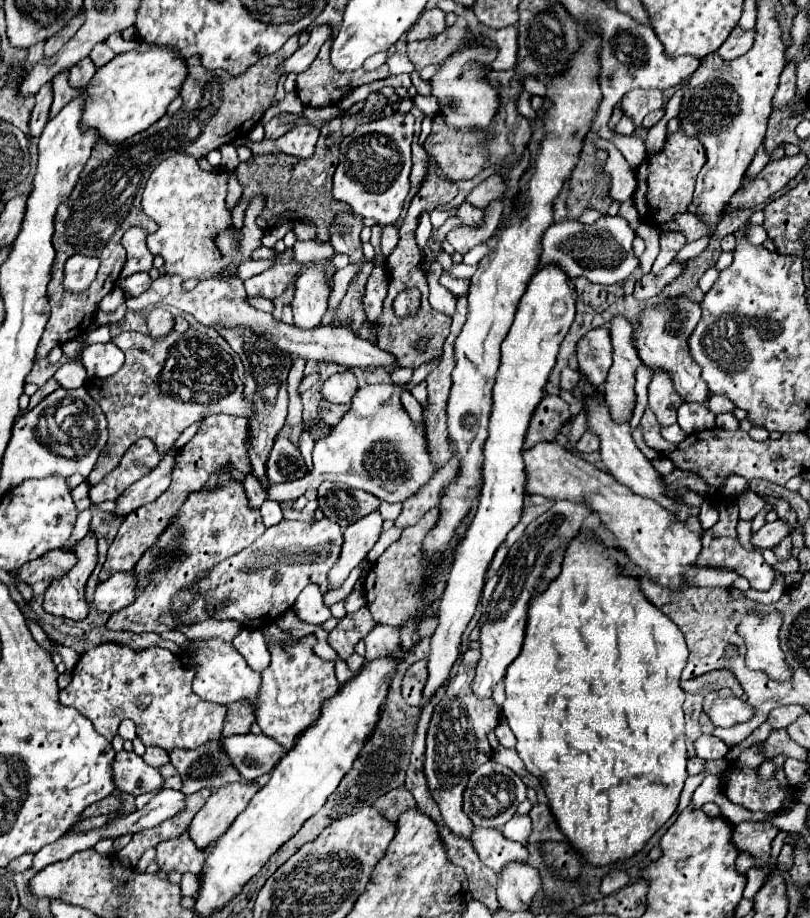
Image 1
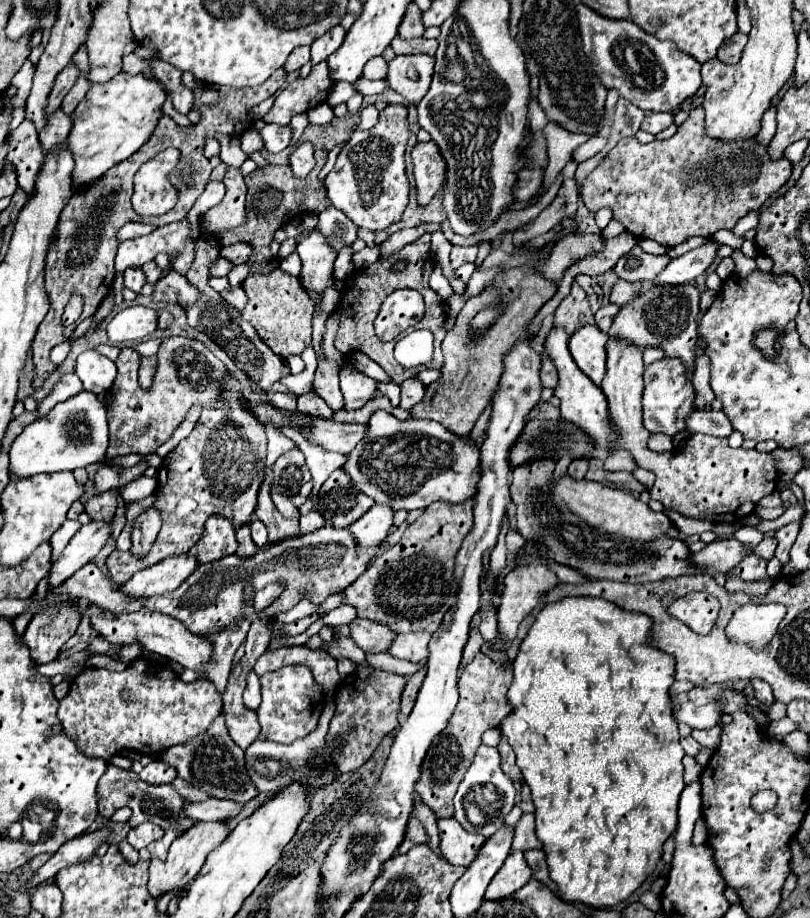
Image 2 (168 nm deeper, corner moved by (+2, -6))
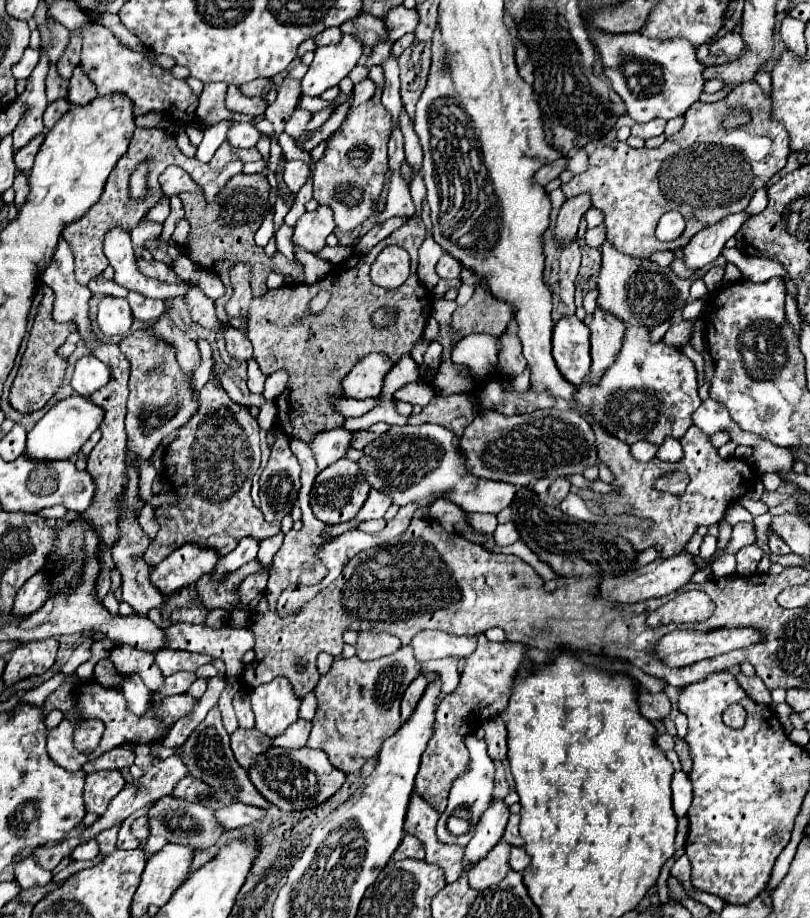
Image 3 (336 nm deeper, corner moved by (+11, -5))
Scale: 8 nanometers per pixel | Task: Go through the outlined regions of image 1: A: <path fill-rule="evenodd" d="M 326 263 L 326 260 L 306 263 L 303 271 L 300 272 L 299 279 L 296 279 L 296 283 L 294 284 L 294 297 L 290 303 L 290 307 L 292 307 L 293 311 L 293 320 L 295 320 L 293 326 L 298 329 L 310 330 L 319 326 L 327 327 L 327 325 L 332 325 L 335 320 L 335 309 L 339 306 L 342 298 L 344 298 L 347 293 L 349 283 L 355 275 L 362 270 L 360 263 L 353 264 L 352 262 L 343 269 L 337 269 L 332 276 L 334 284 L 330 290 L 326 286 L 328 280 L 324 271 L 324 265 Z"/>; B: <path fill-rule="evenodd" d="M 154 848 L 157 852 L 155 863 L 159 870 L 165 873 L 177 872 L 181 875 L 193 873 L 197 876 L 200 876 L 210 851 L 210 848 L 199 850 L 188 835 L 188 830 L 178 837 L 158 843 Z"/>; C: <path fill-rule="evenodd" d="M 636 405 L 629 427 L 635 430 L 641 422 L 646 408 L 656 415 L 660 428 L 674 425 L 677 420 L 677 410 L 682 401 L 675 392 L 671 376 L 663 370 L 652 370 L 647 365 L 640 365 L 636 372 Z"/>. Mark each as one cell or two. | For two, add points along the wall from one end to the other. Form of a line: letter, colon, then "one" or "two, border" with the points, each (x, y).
A: two, border (330, 290), (326, 299), (326, 312), (320, 319), (321, 325)
B: one
C: two, border (653, 371), (647, 388), (648, 407)

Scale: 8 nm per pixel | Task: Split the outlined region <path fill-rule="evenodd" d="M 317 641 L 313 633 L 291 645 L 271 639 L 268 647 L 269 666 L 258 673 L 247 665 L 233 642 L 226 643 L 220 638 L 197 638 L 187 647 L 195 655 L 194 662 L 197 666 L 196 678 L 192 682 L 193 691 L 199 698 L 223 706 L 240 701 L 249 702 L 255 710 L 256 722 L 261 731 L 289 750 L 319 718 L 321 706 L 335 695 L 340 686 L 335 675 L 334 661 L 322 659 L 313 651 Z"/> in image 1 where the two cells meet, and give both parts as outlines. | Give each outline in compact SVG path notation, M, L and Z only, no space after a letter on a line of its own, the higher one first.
M313 633L291 645L275 639L269 641L270 663L262 671L256 722L267 737L274 739L286 750L293 748L302 733L319 718L321 706L335 695L340 686L335 675L334 661L322 659L313 651L317 641Z
M220 638L209 640L196 639L188 645L196 662L196 678L193 679L193 691L199 698L205 699L210 703L228 706L231 703L245 701L257 710L259 694L262 688L262 673L251 669L242 655L237 652L233 642L226 643Z

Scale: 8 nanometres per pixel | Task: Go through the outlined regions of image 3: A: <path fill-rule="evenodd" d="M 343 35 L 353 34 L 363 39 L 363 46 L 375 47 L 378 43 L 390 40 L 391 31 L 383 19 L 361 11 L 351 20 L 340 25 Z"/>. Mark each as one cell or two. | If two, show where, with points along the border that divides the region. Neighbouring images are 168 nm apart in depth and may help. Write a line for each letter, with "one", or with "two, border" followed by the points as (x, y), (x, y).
A: one

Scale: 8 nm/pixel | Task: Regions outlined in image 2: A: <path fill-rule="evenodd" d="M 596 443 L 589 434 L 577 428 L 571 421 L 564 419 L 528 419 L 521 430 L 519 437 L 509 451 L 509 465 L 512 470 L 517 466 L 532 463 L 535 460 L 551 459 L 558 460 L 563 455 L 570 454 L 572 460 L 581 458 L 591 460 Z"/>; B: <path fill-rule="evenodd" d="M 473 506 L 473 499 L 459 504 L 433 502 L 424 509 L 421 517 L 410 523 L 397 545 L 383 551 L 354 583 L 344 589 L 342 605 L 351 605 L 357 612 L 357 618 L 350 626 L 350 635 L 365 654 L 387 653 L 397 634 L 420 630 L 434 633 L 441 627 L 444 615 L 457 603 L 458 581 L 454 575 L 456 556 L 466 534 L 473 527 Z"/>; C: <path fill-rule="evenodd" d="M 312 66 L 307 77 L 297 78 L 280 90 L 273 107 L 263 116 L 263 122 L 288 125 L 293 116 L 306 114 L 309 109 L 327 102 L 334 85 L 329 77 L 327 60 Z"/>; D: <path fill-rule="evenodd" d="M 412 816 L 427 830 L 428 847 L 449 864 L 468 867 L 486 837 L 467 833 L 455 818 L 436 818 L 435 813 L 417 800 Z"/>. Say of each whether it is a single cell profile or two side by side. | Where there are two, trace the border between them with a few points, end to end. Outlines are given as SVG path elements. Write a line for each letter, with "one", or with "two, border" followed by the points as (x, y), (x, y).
A: one
B: two, border (357, 618), (361, 617), (385, 624), (396, 634)
C: one
D: two, border (436, 818), (435, 823), (439, 838), (438, 849), (441, 855)

